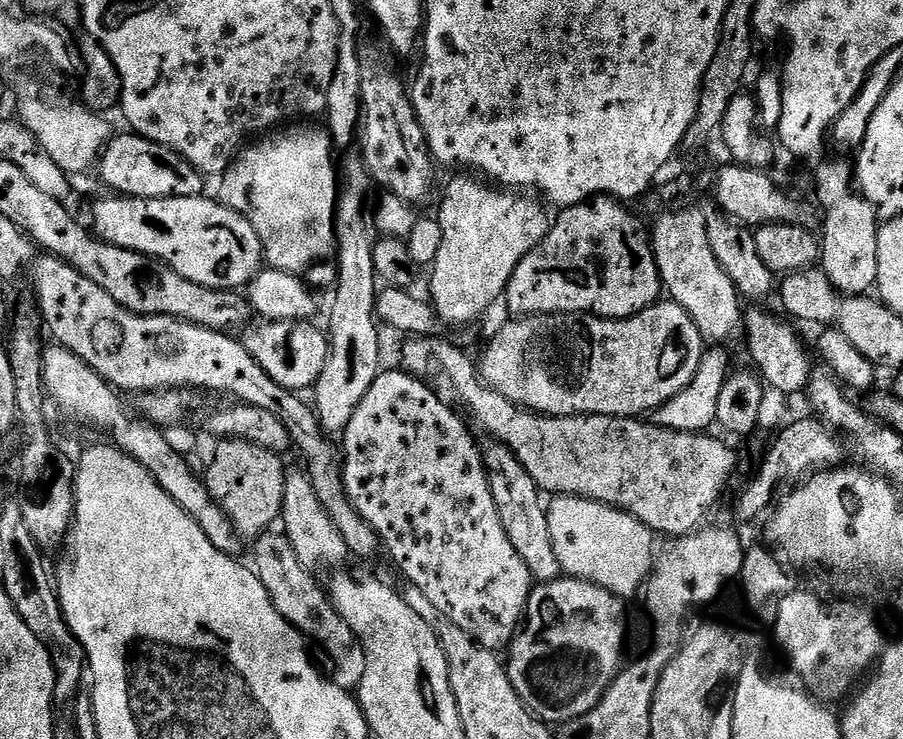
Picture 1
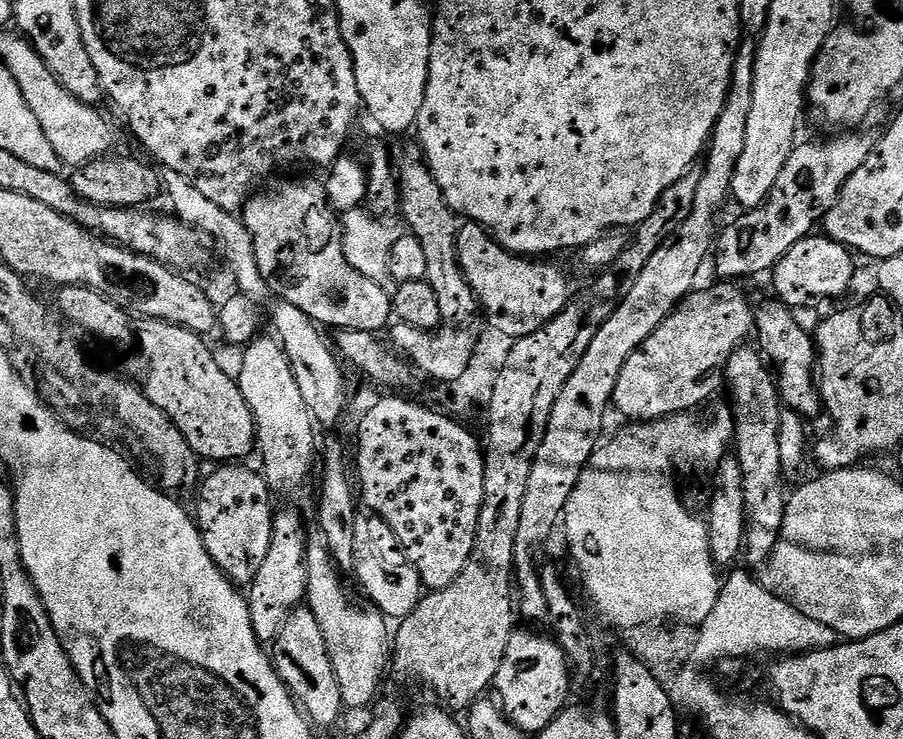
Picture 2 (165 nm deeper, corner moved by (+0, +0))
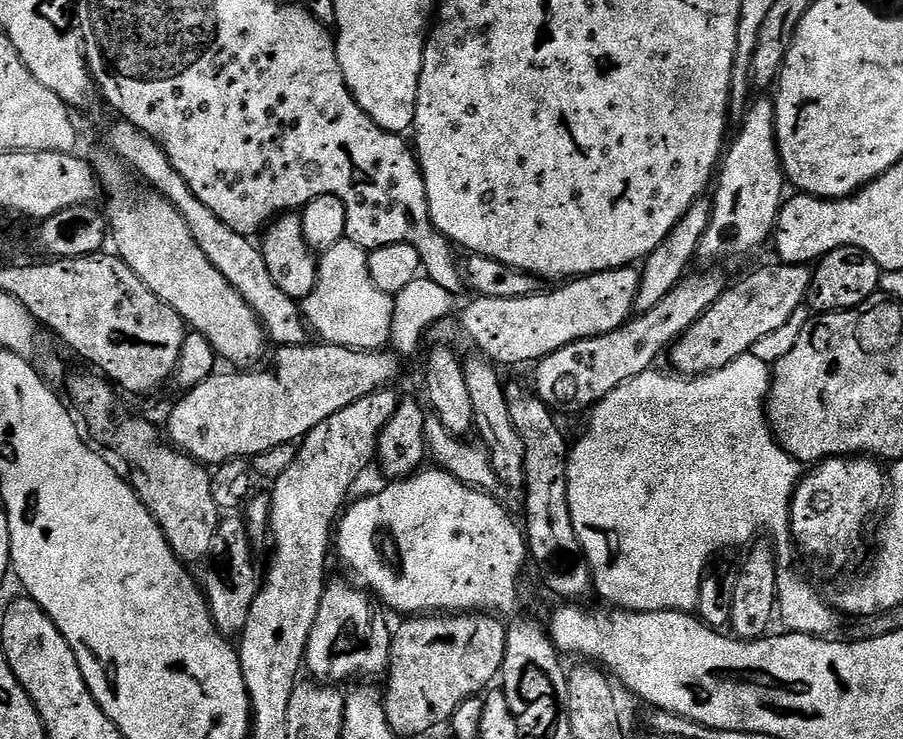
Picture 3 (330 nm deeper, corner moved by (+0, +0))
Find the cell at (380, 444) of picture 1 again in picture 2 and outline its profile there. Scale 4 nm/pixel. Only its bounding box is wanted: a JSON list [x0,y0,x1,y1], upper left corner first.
[354,394,485,590]

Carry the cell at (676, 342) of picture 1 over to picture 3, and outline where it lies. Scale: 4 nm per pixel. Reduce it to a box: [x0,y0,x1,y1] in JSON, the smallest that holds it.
[670,262,812,376]

